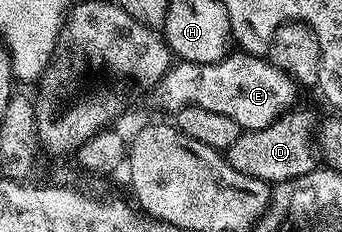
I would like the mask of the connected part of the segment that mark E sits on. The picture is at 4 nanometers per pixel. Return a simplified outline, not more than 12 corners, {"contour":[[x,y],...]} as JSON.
{"contour":[[259,55],[175,63],[157,85],[173,112],[196,104],[264,129],[300,88]]}

